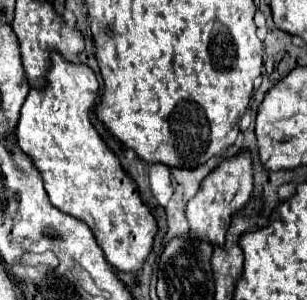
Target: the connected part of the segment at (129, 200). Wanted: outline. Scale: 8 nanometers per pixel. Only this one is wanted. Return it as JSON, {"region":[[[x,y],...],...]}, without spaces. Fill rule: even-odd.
{"region":[[[51,54],[51,62],[53,66],[47,74],[47,86],[41,90],[31,88],[25,98],[25,104],[21,106],[21,118],[17,122],[19,146],[29,156],[33,156],[35,166],[41,170],[43,184],[51,204],[61,212],[71,214],[89,224],[97,244],[103,248],[105,258],[113,268],[121,272],[137,272],[143,268],[147,256],[151,254],[153,240],[159,232],[157,220],[139,198],[137,184],[123,170],[121,160],[105,144],[105,140],[101,138],[101,134],[95,130],[91,122],[91,110],[95,108],[99,98],[99,82],[93,70],[85,64],[69,64],[59,54]]]}

